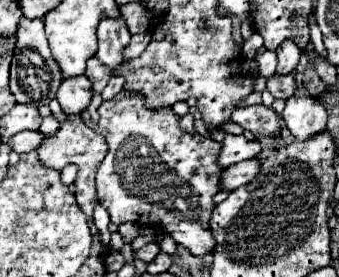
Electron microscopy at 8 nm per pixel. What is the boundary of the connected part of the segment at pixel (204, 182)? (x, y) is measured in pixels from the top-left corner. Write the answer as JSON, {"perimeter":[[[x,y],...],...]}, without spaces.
{"perimeter":[[[121,91],[111,101],[103,101],[97,111],[97,121],[91,119],[87,111],[81,113],[87,127],[107,139],[109,151],[97,171],[97,193],[99,203],[109,211],[111,221],[115,225],[121,223],[137,223],[141,227],[163,227],[167,235],[173,237],[175,243],[183,245],[191,255],[205,255],[215,251],[215,239],[209,227],[209,219],[213,213],[213,197],[217,195],[219,181],[223,175],[223,167],[217,163],[221,143],[203,137],[199,133],[191,135],[179,127],[179,115],[173,113],[171,107],[149,109],[145,105],[145,97],[141,93]]]}

